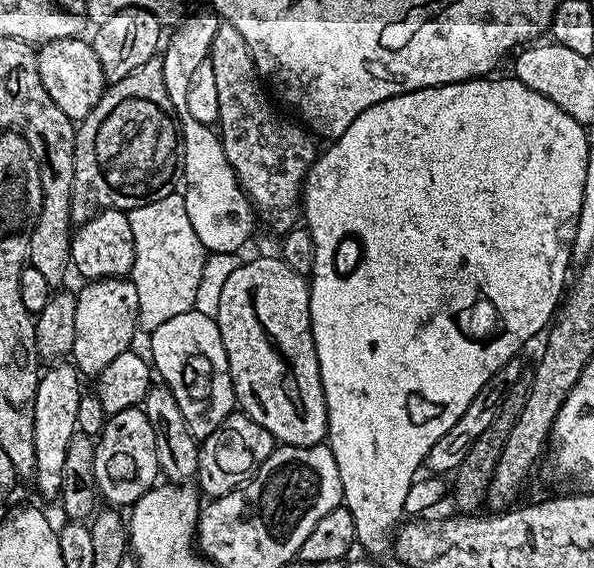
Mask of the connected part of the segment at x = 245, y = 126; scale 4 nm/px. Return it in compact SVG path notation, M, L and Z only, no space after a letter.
M221 20L218 31L214 31L208 60L212 62L214 80L218 83L218 111L220 112L218 132L223 150L226 151L227 161L234 170L244 193L251 199L257 214L263 220L265 218L272 223L277 233L288 232L289 229L295 228L300 219L299 205L302 201L304 180L308 176L309 167L318 156L318 148L316 149L314 145L315 140L299 122L290 121L268 102L269 94L266 92L265 82L256 71L252 52L246 47L246 39L242 39L238 27L234 27L226 20Z

